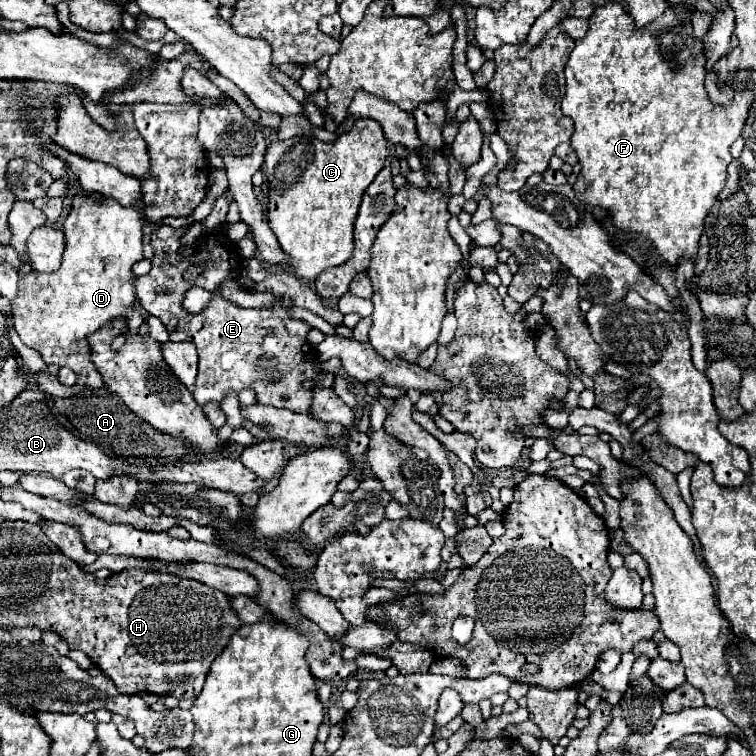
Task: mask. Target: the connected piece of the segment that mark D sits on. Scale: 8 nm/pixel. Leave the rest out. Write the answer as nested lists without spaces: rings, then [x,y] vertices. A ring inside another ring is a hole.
[[[78,193],[78,195],[74,197],[74,207],[72,207],[72,211],[70,211],[70,215],[66,217],[64,227],[62,227],[62,231],[64,231],[64,235],[66,235],[66,251],[64,251],[64,257],[62,257],[62,265],[60,265],[54,273],[30,271],[30,273],[26,273],[26,275],[20,275],[20,281],[18,281],[18,297],[16,297],[16,313],[14,313],[14,329],[16,329],[16,333],[20,335],[22,343],[28,345],[28,347],[32,347],[34,351],[38,351],[46,363],[54,363],[54,365],[58,365],[58,367],[64,367],[64,365],[70,367],[70,369],[76,373],[76,383],[78,383],[78,385],[106,387],[104,381],[102,381],[102,377],[100,377],[100,373],[96,371],[96,367],[94,367],[94,363],[92,363],[92,359],[90,359],[92,347],[88,345],[88,339],[86,339],[86,337],[88,337],[88,331],[98,331],[100,327],[112,323],[118,315],[126,321],[128,309],[136,307],[132,265],[142,259],[142,223],[140,223],[140,219],[142,219],[142,215],[140,215],[138,209],[128,209],[128,207],[116,205],[116,201],[106,201],[106,197],[104,197],[102,203],[94,203],[92,199],[86,197],[86,193]]]

